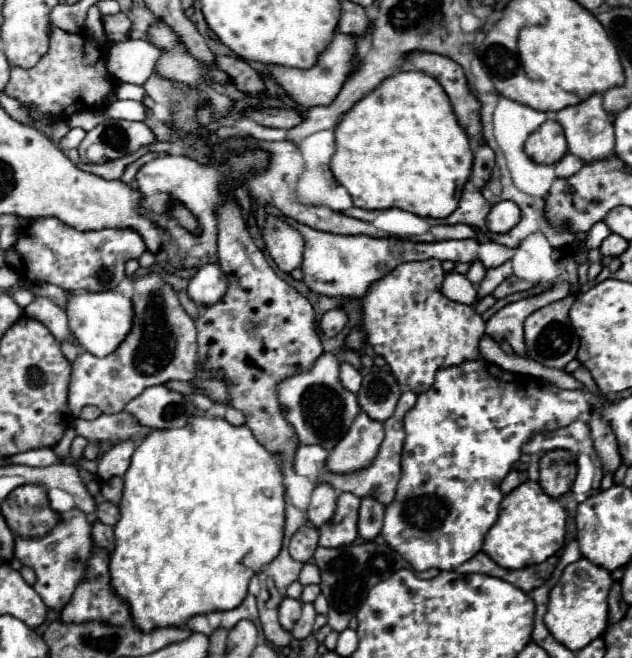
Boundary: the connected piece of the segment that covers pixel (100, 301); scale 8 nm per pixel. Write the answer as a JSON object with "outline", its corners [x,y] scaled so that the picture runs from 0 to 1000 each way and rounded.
{"outline":[[[188,442],[116,445],[106,454],[103,476],[109,488],[109,503],[119,518],[150,543],[166,543],[179,536],[201,512],[201,503],[207,503],[207,457]]]}

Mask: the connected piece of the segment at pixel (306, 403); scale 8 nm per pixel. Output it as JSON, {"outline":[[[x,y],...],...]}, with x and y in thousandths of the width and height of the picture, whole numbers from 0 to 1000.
{"outline":[[[511,536],[492,561],[457,570],[438,582],[438,606],[454,643],[464,649],[476,676],[508,676],[527,685],[540,664],[552,655],[571,619],[565,600],[549,594],[536,579],[536,549],[527,536]]]}

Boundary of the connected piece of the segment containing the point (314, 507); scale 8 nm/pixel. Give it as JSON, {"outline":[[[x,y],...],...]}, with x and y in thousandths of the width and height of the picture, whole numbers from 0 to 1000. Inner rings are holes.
{"outline":[[[505,734],[492,749],[492,764],[486,774],[486,789],[495,801],[508,801],[524,789],[533,767],[533,749],[521,734]]]}

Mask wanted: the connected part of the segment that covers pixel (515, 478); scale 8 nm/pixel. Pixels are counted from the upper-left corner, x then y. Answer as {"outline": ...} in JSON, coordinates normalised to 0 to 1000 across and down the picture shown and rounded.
{"outline":[[[805,716],[805,722],[796,728],[793,734],[793,746],[802,752],[809,749],[815,740],[821,740],[821,734],[831,734],[834,731],[834,716]]]}

